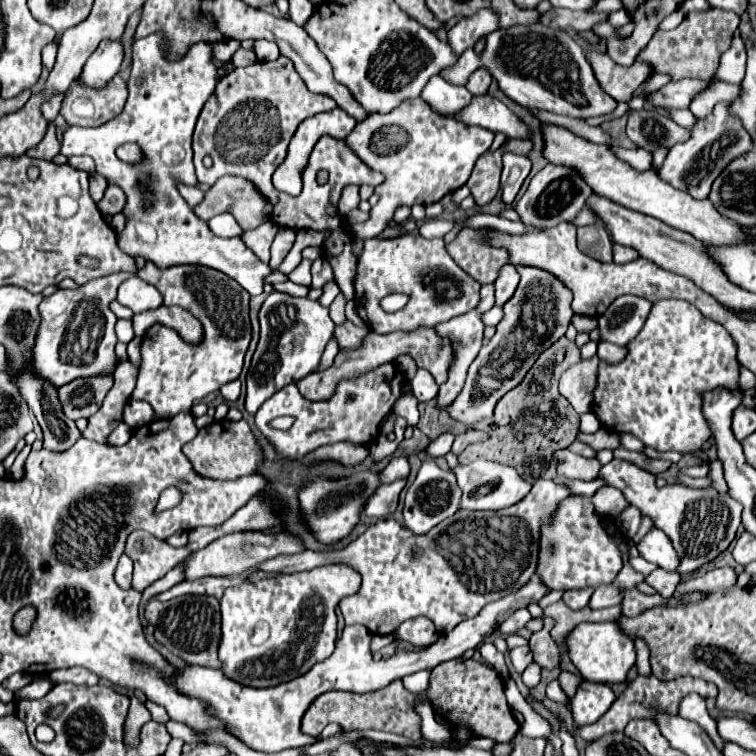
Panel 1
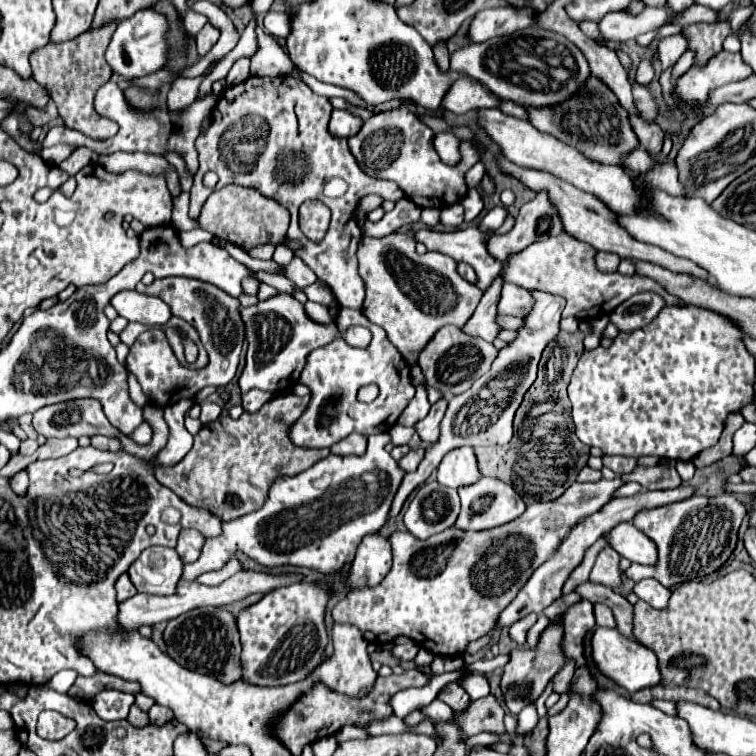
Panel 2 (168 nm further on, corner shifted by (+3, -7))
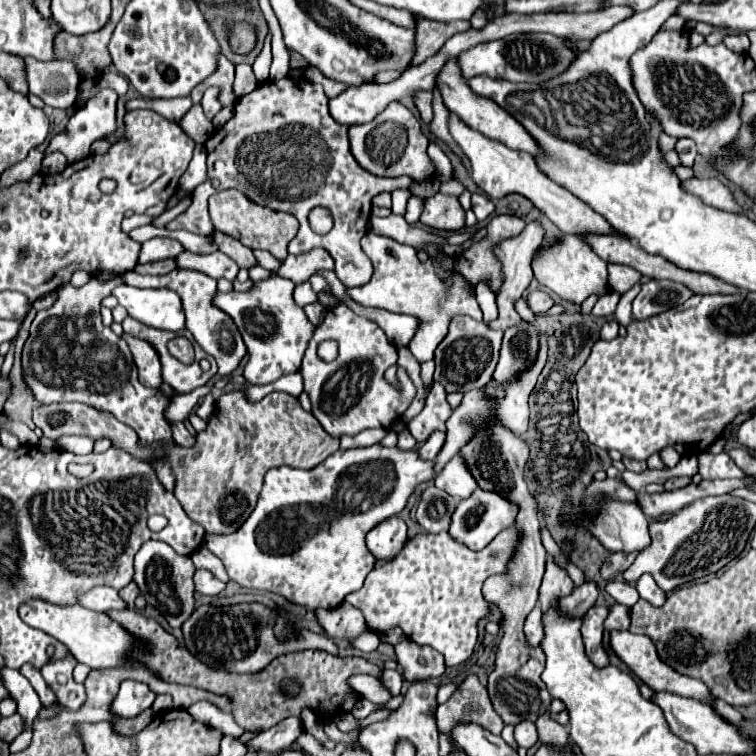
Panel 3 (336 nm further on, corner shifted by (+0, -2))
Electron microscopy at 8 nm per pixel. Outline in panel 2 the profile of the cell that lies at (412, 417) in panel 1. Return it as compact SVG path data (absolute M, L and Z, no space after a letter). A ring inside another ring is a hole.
M394 425L394 427L390 427L392 445L406 445L412 435L414 435L414 429L412 429L412 427L404 427L404 425Z

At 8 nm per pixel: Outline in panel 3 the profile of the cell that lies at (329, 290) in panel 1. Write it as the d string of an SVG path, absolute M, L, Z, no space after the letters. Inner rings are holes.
M313 302L313 304L307 304L307 306L303 306L303 310L305 310L305 314L307 314L307 318L317 326L321 320L323 320L323 314L325 314L325 308L321 306L321 304L317 304L317 302Z

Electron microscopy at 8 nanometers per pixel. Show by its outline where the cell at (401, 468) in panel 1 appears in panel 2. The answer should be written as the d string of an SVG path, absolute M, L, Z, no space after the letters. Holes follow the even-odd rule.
M416 449L416 451L410 451L406 457L402 457L398 463L406 473L410 473L410 471L414 471L418 467L418 463L422 459L424 459L424 449Z

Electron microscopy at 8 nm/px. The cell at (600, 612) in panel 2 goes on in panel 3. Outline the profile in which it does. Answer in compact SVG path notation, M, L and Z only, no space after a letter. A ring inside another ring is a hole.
M613 604L605 620L605 630L627 630L629 628L629 608Z

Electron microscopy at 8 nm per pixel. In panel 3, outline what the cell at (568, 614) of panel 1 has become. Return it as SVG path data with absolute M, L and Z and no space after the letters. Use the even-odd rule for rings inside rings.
M545 712L537 718L537 730L539 730L541 742L551 742L551 744L557 744L557 746L565 746L569 742L567 728L563 728L559 722L553 722L549 712Z

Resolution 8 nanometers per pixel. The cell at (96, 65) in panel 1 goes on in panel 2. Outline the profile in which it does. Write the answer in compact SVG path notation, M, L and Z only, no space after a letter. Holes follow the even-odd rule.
M152 7L146 11L138 11L132 15L132 19L124 19L122 23L118 23L118 29L112 35L106 49L106 61L112 67L112 71L122 75L124 79L138 79L164 69L168 65L170 53L174 53L166 37L168 27L168 17L164 13L154 11Z

